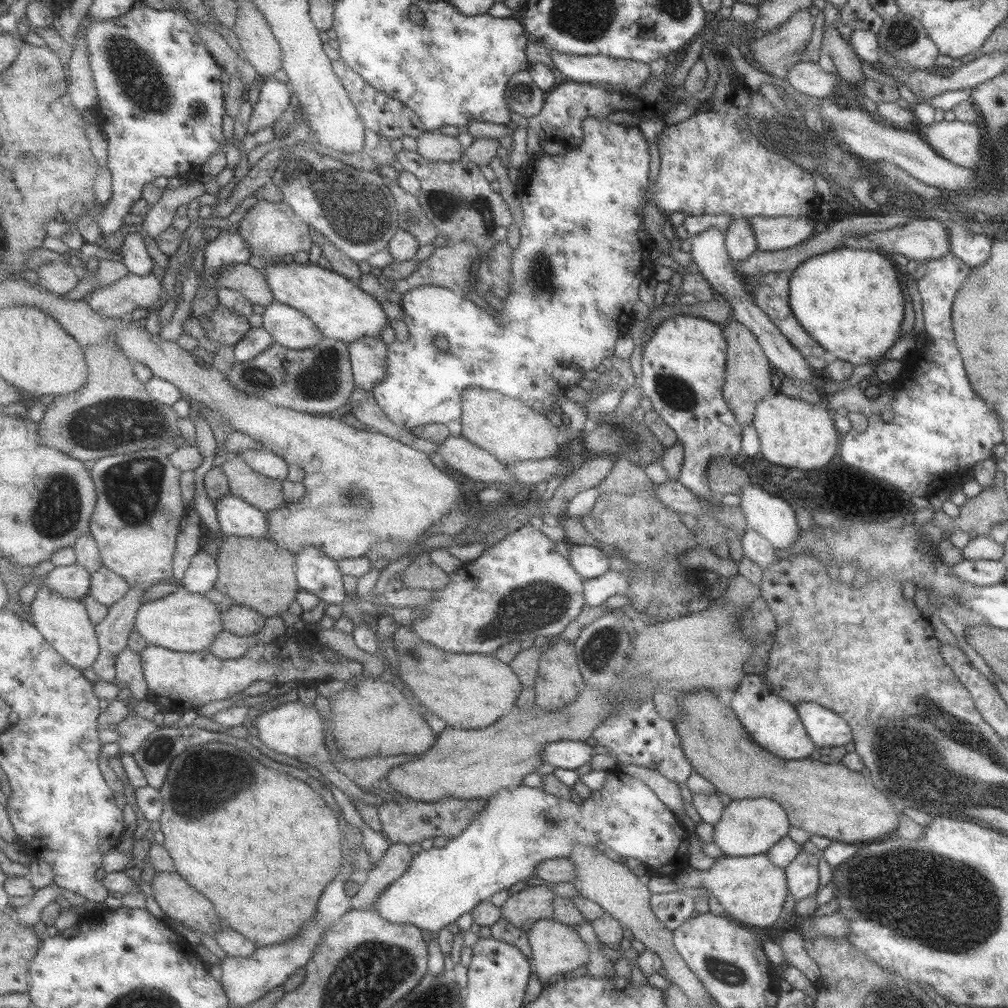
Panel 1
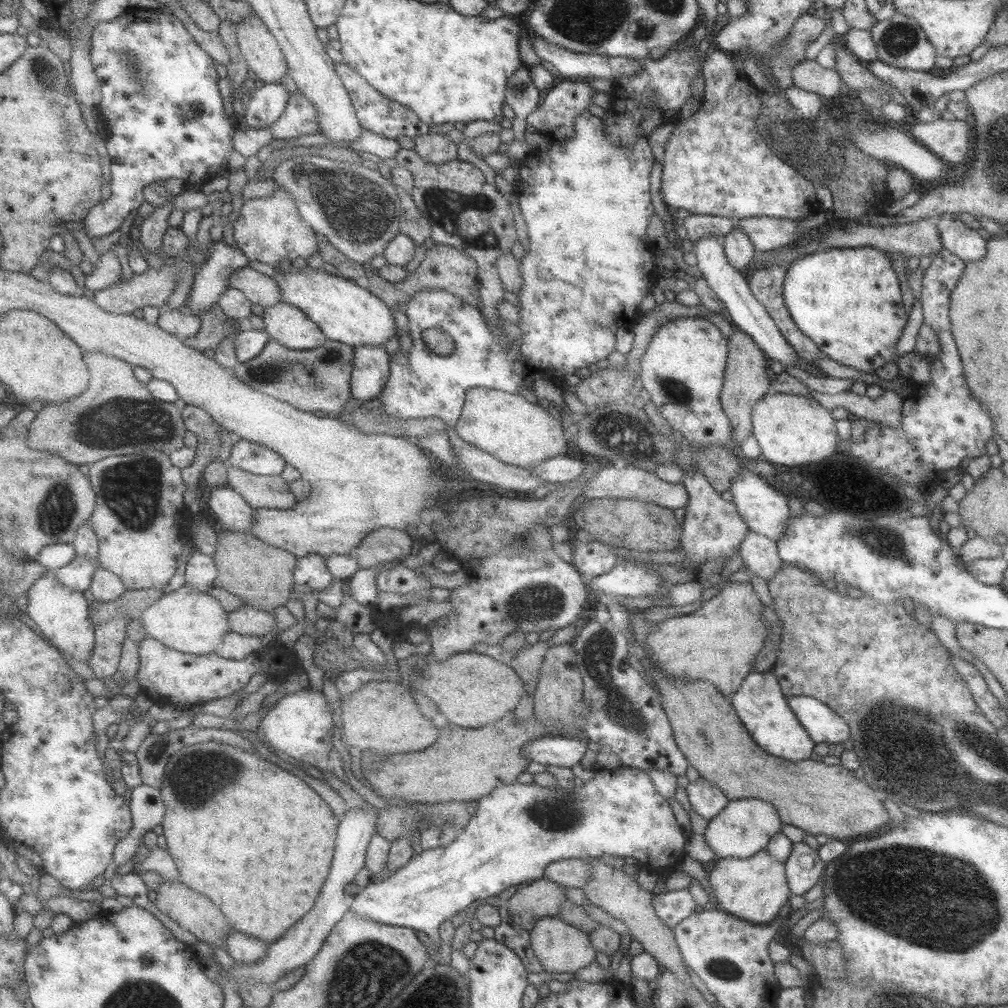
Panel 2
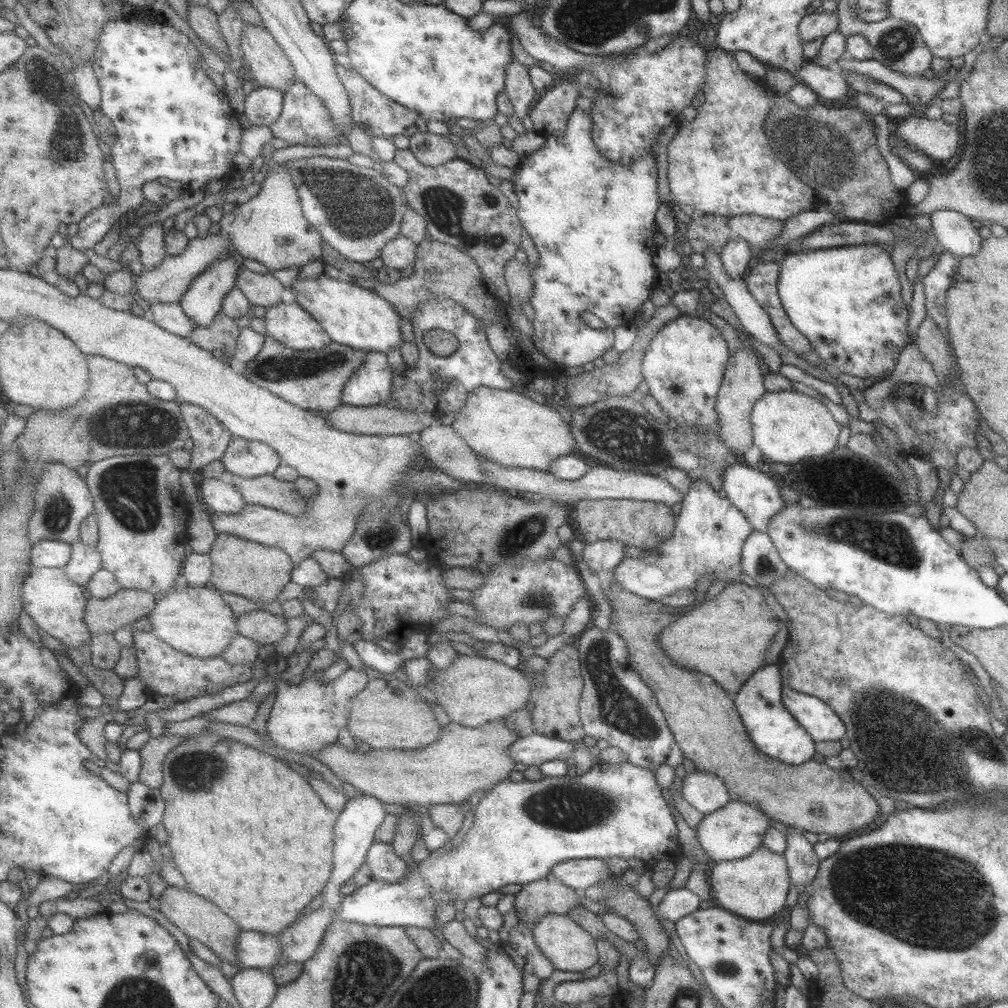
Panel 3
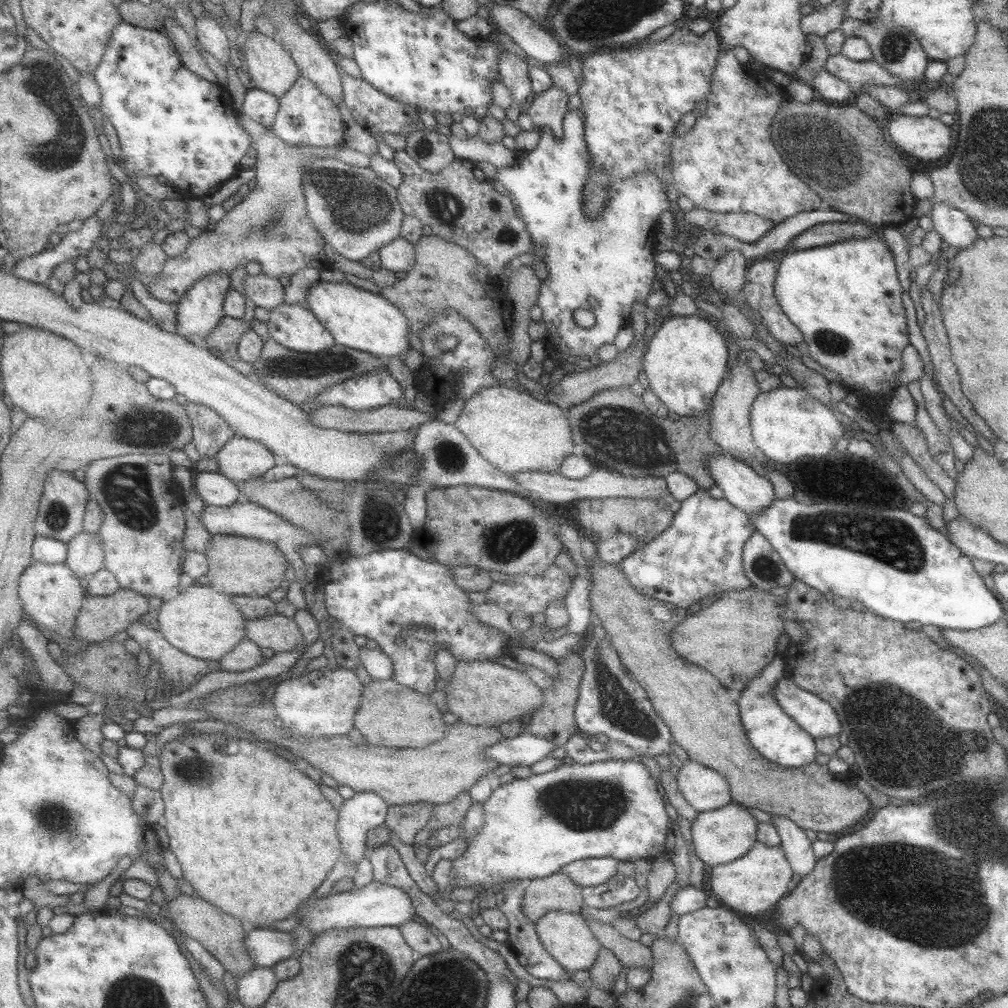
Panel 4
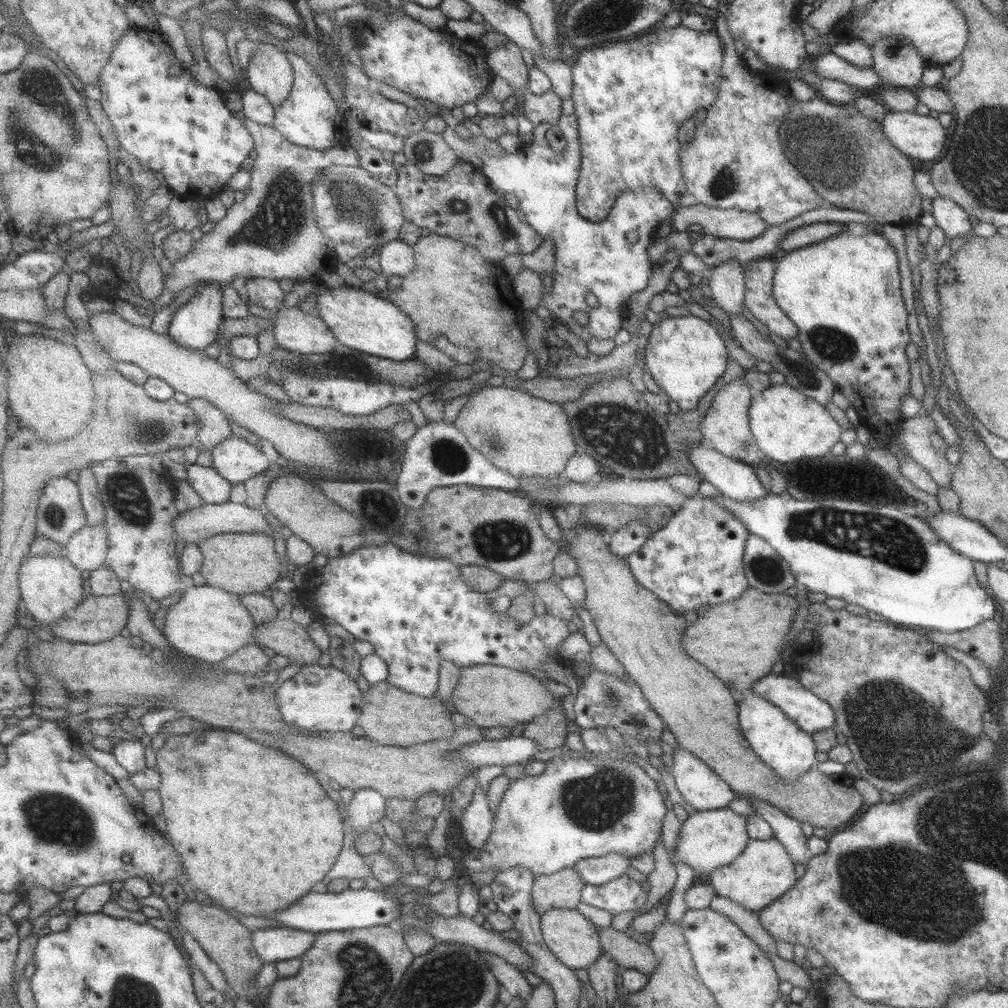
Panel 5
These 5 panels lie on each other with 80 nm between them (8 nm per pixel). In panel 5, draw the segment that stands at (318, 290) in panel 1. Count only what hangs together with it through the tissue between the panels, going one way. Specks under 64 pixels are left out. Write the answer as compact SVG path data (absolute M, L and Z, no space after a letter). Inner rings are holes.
M345 284L324 290L318 300L318 309L319 316L325 319L325 323L336 334L341 344L362 353L397 361L411 361L416 358L418 338L413 319L389 298L385 299L383 295Z

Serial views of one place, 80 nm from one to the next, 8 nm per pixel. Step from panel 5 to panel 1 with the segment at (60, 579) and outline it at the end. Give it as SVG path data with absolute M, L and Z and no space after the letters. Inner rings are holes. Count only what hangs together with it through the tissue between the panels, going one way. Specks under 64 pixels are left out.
M41 586L37 598L30 607L34 625L44 637L58 650L59 654L77 669L85 670L97 662L101 656L101 647L96 633L96 625L90 617L85 600L71 600L49 586Z

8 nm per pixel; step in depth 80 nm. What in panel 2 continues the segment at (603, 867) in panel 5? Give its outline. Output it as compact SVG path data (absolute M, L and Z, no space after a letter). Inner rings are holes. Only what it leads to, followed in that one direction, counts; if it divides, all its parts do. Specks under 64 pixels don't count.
M559 859L544 868L543 878L562 887L582 889L590 874L590 864L585 859Z

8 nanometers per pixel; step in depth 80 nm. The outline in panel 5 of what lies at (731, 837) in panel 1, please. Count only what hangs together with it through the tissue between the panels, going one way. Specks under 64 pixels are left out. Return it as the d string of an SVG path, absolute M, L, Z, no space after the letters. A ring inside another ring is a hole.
M729 807L694 811L680 824L674 854L679 862L691 868L693 875L711 874L714 869L725 866L737 858L749 839L744 816L732 812Z

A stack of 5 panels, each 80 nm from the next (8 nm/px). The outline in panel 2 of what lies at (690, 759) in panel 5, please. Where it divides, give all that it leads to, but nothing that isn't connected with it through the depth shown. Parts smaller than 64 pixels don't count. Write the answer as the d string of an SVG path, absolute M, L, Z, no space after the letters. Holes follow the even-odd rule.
M701 778L694 782L688 782L684 788L691 809L705 820L713 818L722 808L728 804L724 794L712 785L712 782Z

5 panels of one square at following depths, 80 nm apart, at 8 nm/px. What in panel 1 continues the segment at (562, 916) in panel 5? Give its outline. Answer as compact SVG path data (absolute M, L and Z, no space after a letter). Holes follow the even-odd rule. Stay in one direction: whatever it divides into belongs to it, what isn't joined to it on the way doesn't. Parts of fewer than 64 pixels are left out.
M541 919L533 923L527 931L530 944L533 972L538 976L541 988L548 984L548 979L555 974L569 973L583 964L587 964L589 958L588 944L577 935L572 927L561 924L551 919Z

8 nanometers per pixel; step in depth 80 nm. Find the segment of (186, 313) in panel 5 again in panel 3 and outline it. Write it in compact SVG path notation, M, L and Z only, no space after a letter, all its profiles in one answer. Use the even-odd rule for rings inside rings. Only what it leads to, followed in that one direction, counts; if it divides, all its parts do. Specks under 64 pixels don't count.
M228 254L228 256L224 256L219 262L216 262L212 268L196 278L196 281L191 285L185 298L180 303L197 327L209 327L220 316L224 308L225 297L236 287L238 275L237 260Z

